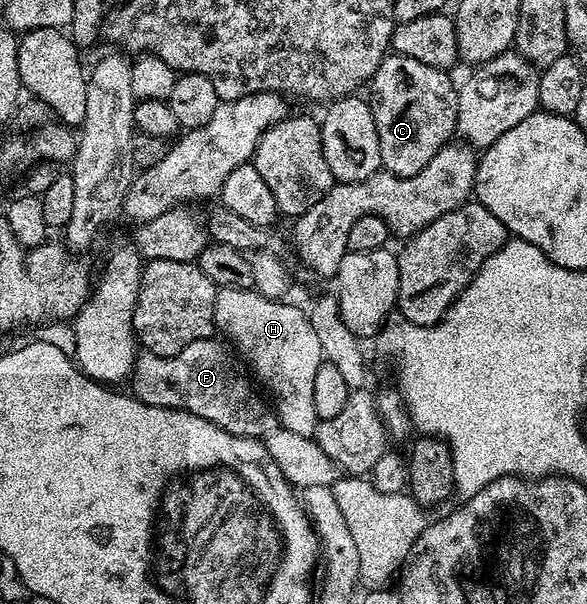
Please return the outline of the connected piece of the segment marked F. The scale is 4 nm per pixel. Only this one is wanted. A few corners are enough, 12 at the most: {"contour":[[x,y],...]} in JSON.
{"contour":[[224,340],[138,352],[132,396],[265,439],[278,416]]}

